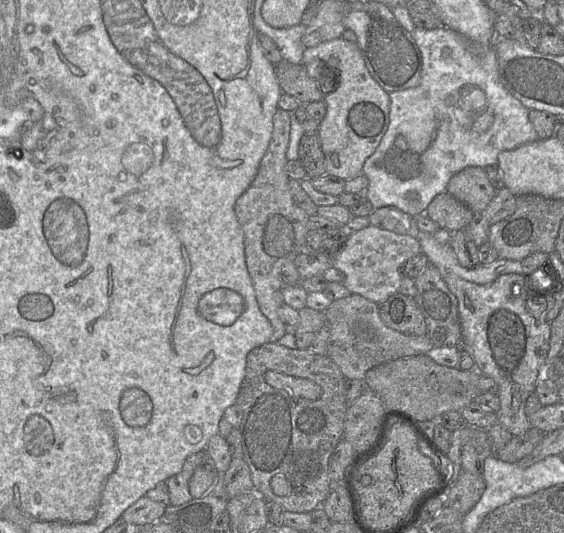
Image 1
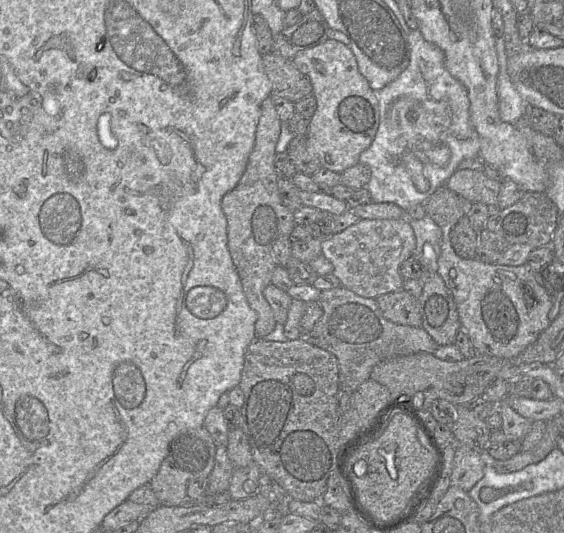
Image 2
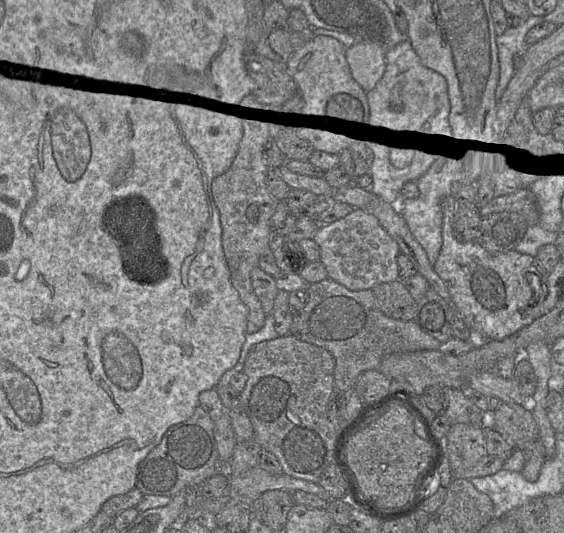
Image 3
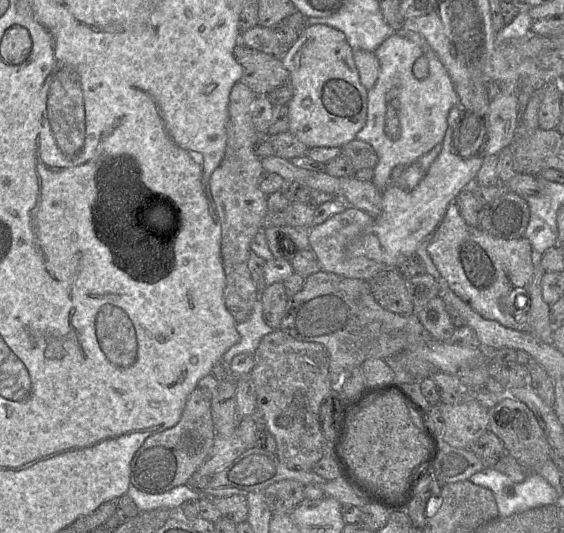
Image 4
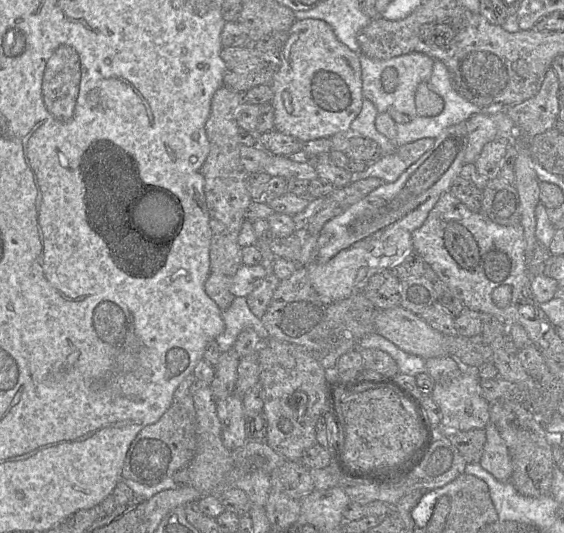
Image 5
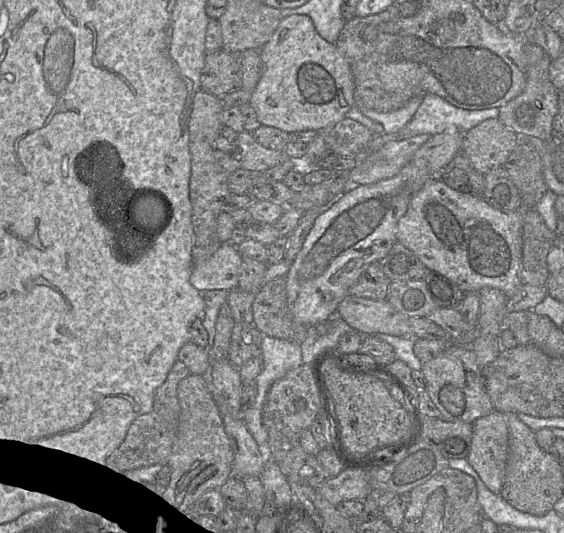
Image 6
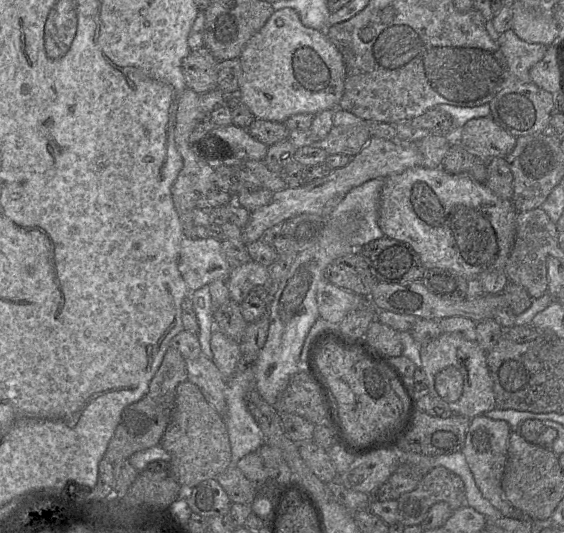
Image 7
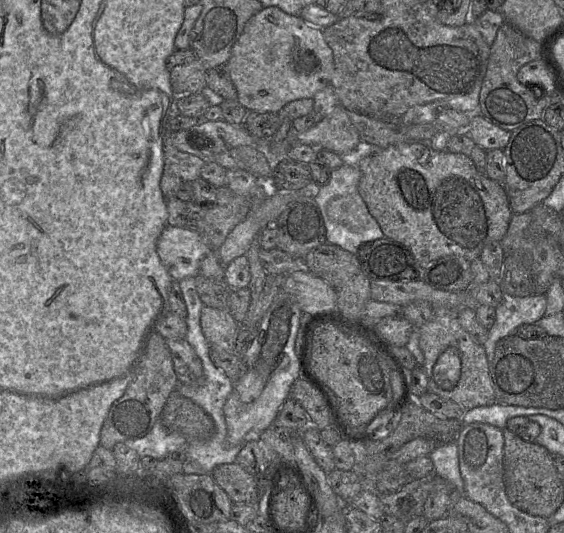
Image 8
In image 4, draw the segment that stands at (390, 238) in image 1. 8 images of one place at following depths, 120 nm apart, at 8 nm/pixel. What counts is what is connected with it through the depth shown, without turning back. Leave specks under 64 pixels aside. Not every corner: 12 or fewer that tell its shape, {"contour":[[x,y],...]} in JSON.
{"contour":[[348,205],[312,226],[309,245],[321,270],[369,281],[389,269],[347,255],[348,242],[374,219]]}

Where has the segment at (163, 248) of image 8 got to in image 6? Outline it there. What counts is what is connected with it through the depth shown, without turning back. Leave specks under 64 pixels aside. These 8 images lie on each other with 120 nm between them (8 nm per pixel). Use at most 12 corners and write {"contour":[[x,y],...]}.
{"contour":[[233,243],[193,265],[200,292],[238,287],[242,256]]}

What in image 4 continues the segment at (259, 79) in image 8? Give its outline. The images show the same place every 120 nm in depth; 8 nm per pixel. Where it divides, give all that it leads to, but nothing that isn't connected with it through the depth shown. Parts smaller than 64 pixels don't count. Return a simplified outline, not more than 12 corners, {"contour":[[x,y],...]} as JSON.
{"contour":[[307,25],[280,58],[288,131],[338,147],[367,120],[343,32]]}

